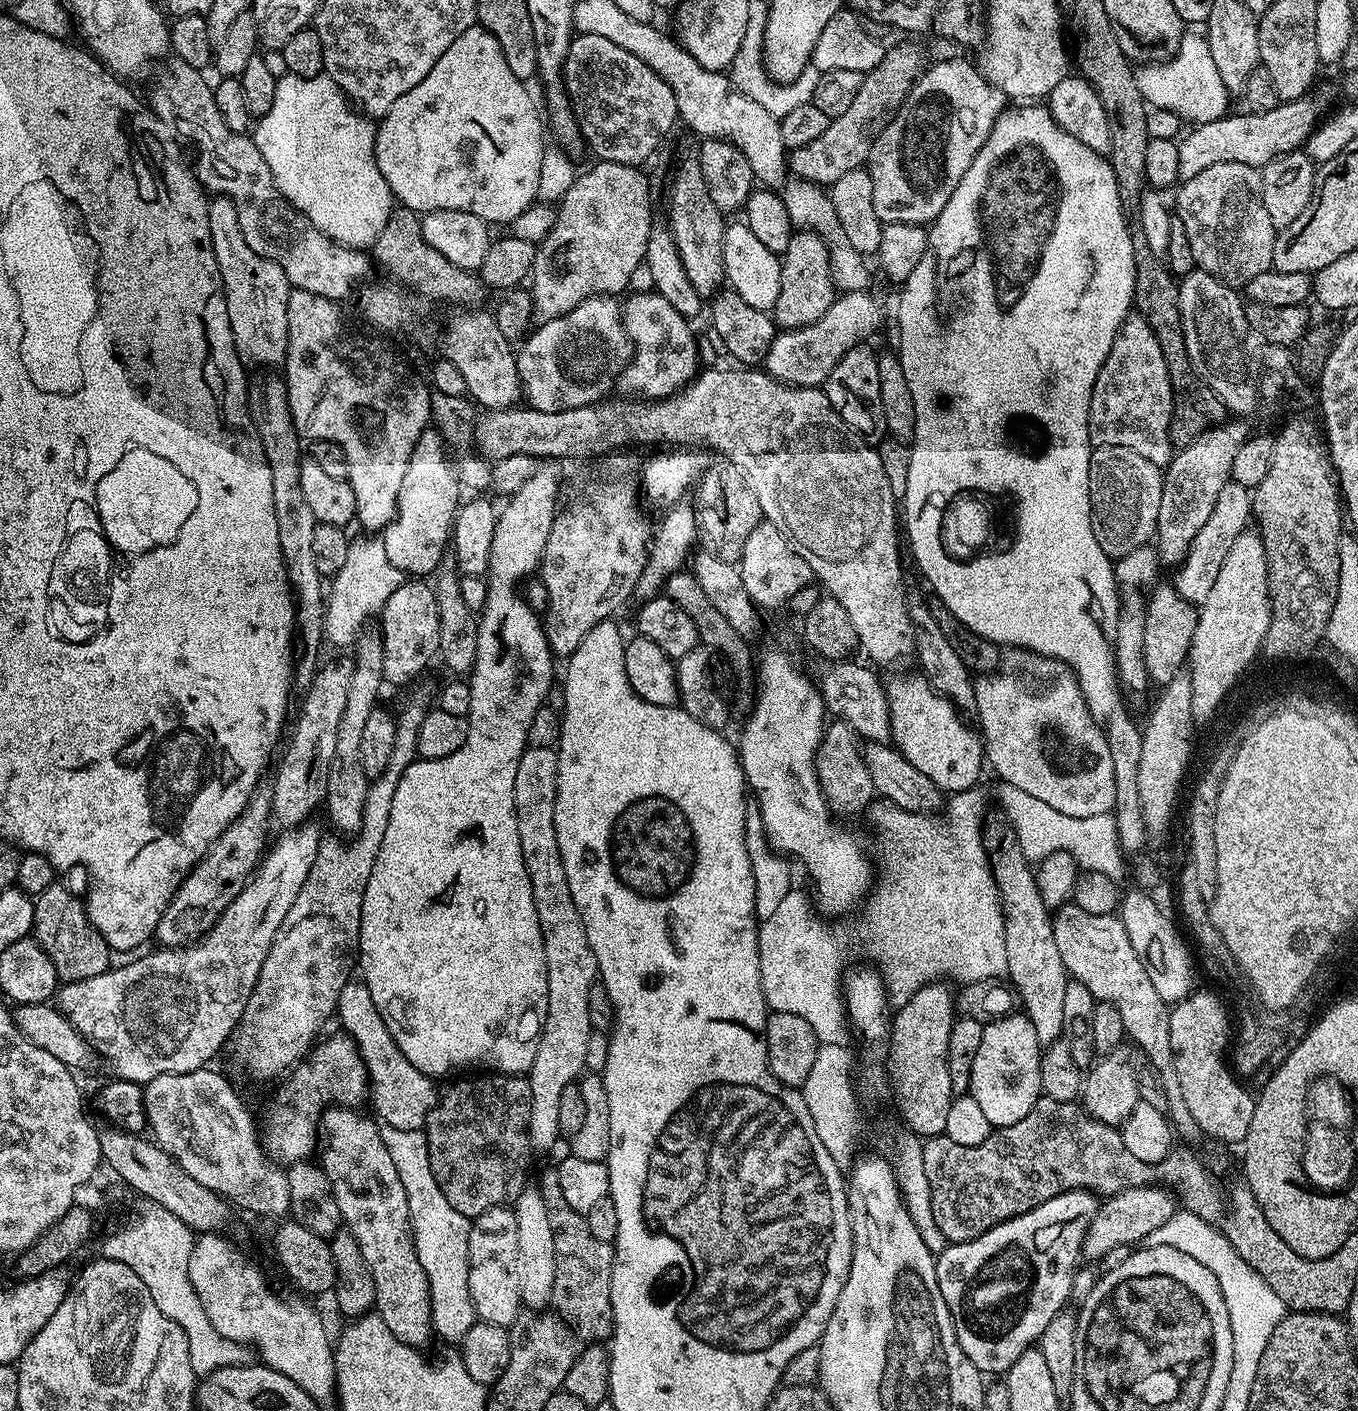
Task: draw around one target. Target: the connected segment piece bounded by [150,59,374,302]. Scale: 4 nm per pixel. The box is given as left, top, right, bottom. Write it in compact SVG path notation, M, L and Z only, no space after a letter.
M173 59L171 63L172 72L166 73L164 80L152 88L150 107L181 141L196 144L200 151L200 157L194 163L196 179L209 193L225 196L234 202L246 246L250 246L254 254L278 262L293 289L301 288L327 300L343 301L343 296L351 294L352 287L354 292L357 285L369 279L367 276L374 269L369 253L333 244L301 212L297 212L276 189L270 166L266 166L266 158L262 158L251 135L235 132L226 126L218 110L213 85L208 85L205 73L181 60Z

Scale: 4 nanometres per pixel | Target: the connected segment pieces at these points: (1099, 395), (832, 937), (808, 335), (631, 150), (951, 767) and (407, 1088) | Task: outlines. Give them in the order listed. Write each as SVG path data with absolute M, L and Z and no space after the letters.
M1130 314L1116 333L1114 346L1098 370L1090 398L1088 437L1093 448L1126 446L1150 462L1167 466L1174 455L1170 438L1172 379L1154 330L1139 314Z
M792 888L788 894L784 897L783 901L779 903L773 915L770 918L764 919L759 923L759 938L758 938L758 956L759 956L759 978L762 980L762 990L764 1001L768 1004L768 1007L773 1012L788 1013L788 1014L798 1014L800 1018L806 1020L811 1027L814 1029L814 1034L819 1038L821 1044L836 1044L845 1045L849 1040L848 1032L850 1033L850 1022L847 1018L847 1008L843 1002L842 995L842 971L845 969L846 963L844 960L846 954L844 952L844 946L839 938L839 936L824 923L820 922L818 919L814 918L816 915L815 909L813 908L811 899L798 888Z
M871 291L846 292L837 295L836 300L810 326L780 330L769 346L763 367L769 376L782 384L791 384L793 388L814 388L823 385L824 380L838 366L842 354L855 344L863 344L876 332L880 324L880 304L871 296Z
M581 32L573 35L570 42L570 50L566 50L566 58L564 59L564 89L568 92L568 100L572 103L572 113L576 119L576 125L580 128L580 137L584 139L587 151L589 153L592 151L596 155L595 159L597 161L609 160L610 162L618 162L619 164L643 165L643 160L648 160L655 154L656 147L660 144L660 139L675 124L678 124L674 90L670 90L668 83L658 74L654 74L654 70L650 70L650 66L646 66L646 62L642 62L642 58L630 54L630 50L622 50L622 46L614 46L614 42L609 42L607 38L598 38L598 34Z
M915 675L900 676L887 683L891 741L896 750L943 793L966 792L979 783L977 780L986 760L983 741L962 722L963 715L949 698L935 693L923 675Z
M349 982L338 998L335 1015L338 1020L340 1016L340 1024L344 1027L341 1029L356 1044L368 1071L371 1111L383 1123L398 1130L423 1129L430 1110L436 1105L438 1088L432 1085L435 1084L433 1077L422 1074L422 1070L418 1070L418 1066L398 1050L398 1042L394 1042L390 1030L386 1030L386 1022L382 1022L382 1014L378 1014L378 1006L374 1006L368 987L363 982Z

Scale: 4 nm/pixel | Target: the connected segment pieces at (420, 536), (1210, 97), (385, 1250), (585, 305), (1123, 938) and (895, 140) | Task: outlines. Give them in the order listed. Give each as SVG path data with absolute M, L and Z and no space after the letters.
M426 430L418 438L410 462L406 466L406 475L402 477L402 487L398 490L396 516L382 530L386 555L398 570L412 578L428 578L432 571L431 576L441 567L450 546L456 510L462 503L460 492L462 493L462 485L456 478L453 461L446 455L443 436L435 430Z
M1186 32L1175 55L1147 64L1150 65L1137 69L1136 81L1145 103L1153 109L1172 111L1183 121L1195 125L1209 124L1229 113L1232 94L1222 82L1218 66L1211 57L1209 42L1203 33Z
M325 1108L319 1127L328 1133L325 1136L323 1133L318 1163L326 1178L330 1178L334 1198L338 1198L341 1221L347 1231L358 1238L362 1258L366 1258L370 1274L374 1274L375 1315L390 1326L390 1334L394 1334L398 1342L423 1349L424 1343L434 1336L427 1274L422 1262L418 1262L406 1186L402 1186L402 1178L398 1178L398 1166L394 1166L386 1142L382 1142L380 1124L368 1116L356 1108Z
M591 296L586 302L582 302L578 306L574 306L574 310L570 310L566 314L562 314L558 318L554 318L550 322L539 325L535 330L519 345L516 352L516 365L518 366L518 374L520 375L520 387L523 395L528 396L527 403L531 407L542 410L543 412L557 412L558 410L570 410L578 406L586 406L587 404L599 404L609 395L608 392L613 387L617 387L620 379L620 373L624 371L624 367L628 365L630 359L630 341L626 330L624 329L624 322L622 319L622 308L619 303L611 296Z
M1071 902L1055 909L1051 919L1055 945L1069 977L1085 984L1099 1003L1118 1006L1127 1039L1133 1040L1133 1045L1140 1044L1143 1059L1161 1075L1169 1102L1166 1114L1175 1135L1185 1136L1188 1139L1185 1141L1192 1142L1198 1136L1198 1129L1194 1114L1190 1114L1186 1106L1186 1098L1182 1098L1178 1070L1174 1070L1174 1050L1170 1050L1170 1005L1158 995L1158 990L1154 990L1154 982L1150 982L1142 958L1134 951L1126 926L1122 926L1119 915L1086 914L1086 910Z
M940 60L933 68L932 65L925 67L923 74L916 79L916 84L910 90L910 94L902 102L902 106L892 115L892 121L878 134L866 161L870 182L874 182L874 214L878 214L880 223L886 225L894 222L906 222L907 224L931 225L942 210L942 206L946 206L950 194L954 194L958 182L962 182L962 174L966 174L966 170L970 170L970 162L974 162L978 150L982 150L994 122L1004 113L1005 107L1004 92L995 88L993 84L988 84L979 67L973 61L971 64L968 60Z

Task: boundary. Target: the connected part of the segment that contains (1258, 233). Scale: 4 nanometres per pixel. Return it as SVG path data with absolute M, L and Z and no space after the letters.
M1218 162L1218 166L1209 166L1202 174L1194 174L1194 178L1183 181L1179 188L1176 200L1174 196L1174 212L1182 218L1182 226L1186 226L1186 238L1190 238L1190 250L1194 250L1199 271L1208 272L1237 290L1248 285L1250 278L1273 271L1278 230L1270 222L1270 214L1266 214L1266 202L1262 202L1262 175L1257 169L1242 162Z

